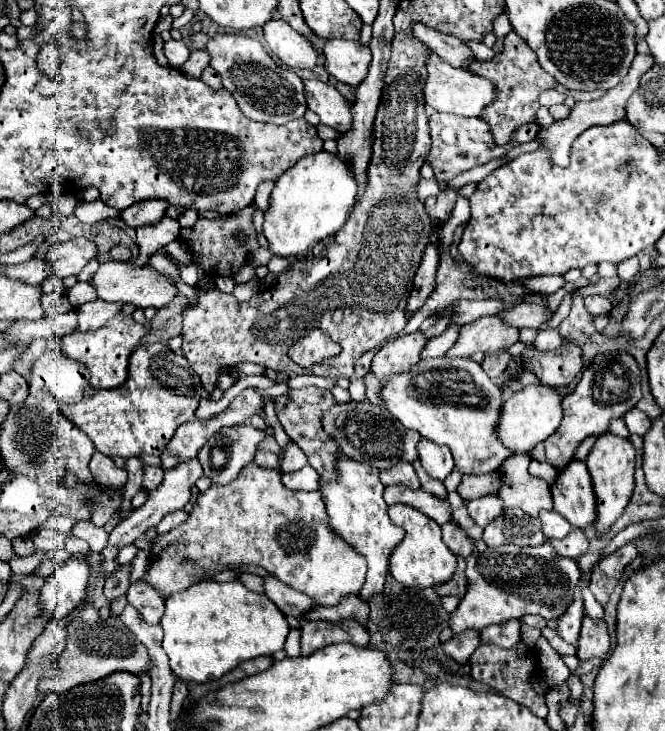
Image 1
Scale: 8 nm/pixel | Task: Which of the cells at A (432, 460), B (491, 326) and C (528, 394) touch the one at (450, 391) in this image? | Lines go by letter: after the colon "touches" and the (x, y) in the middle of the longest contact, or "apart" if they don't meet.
A: touches (443, 445)
B: touches (457, 357)
C: touches (494, 429)

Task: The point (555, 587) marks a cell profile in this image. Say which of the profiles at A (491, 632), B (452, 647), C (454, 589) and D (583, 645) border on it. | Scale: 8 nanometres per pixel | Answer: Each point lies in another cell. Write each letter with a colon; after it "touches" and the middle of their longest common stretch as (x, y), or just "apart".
A: touches (499, 623)
B: touches (467, 630)
C: touches (467, 584)
D: apart

